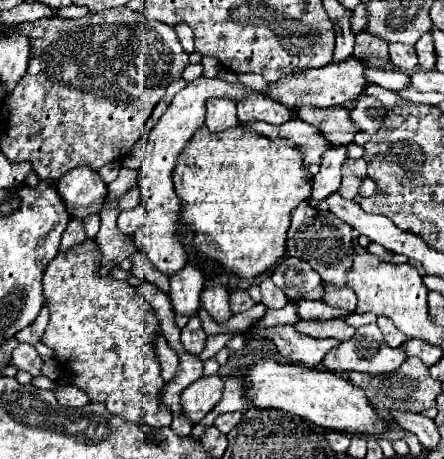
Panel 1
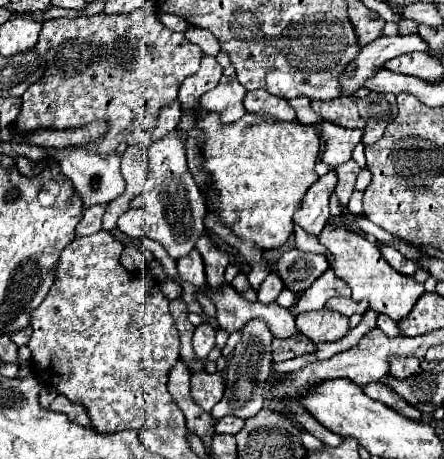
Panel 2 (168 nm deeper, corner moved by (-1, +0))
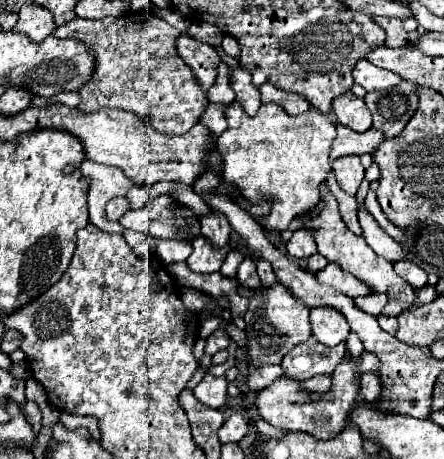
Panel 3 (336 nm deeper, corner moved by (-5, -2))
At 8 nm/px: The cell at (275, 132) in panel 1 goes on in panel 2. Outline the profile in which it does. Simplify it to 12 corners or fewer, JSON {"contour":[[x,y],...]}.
{"contour":[[323,122],[323,162],[335,168],[351,158],[363,138],[361,128],[349,130]]}

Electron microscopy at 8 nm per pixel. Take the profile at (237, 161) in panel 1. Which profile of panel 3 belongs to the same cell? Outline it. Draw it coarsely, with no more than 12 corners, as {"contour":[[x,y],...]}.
{"contour":[[227,106],[223,178],[281,234],[319,202],[335,116]]}

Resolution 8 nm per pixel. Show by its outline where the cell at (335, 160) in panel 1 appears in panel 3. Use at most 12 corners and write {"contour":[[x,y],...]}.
{"contour":[[299,228],[287,242],[295,258],[309,258],[317,252],[309,228]]}

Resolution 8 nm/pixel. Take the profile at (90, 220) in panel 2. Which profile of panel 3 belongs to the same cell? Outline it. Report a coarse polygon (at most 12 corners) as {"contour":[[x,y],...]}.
{"contour":[[113,198],[105,218],[117,222],[127,212],[127,198]]}

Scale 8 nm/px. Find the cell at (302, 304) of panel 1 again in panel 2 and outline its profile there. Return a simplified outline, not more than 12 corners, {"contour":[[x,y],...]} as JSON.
{"contour":[[343,296],[331,298],[325,308],[343,316],[365,314],[367,300],[355,302]]}

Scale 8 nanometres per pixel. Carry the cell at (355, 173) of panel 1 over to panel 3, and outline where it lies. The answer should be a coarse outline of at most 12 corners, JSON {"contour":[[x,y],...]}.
{"contour":[[359,156],[333,162],[339,186],[355,196],[365,168]]}

